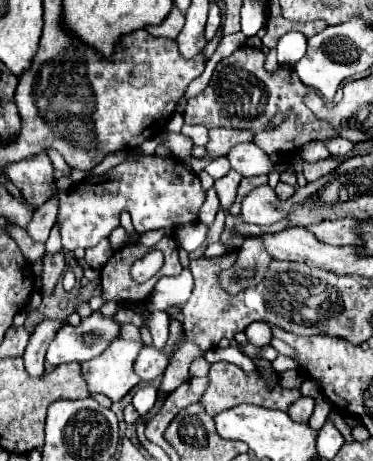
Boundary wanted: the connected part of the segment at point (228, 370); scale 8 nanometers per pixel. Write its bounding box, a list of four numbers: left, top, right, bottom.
[199,362,299,416]

